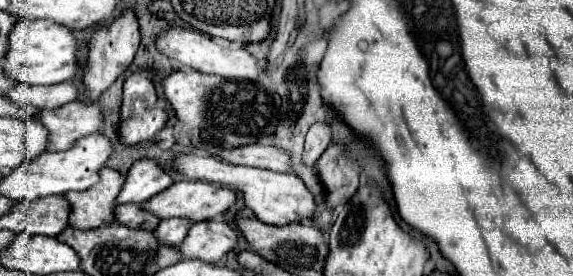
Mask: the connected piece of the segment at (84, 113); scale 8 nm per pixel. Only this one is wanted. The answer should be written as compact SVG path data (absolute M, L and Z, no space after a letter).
M71 102L53 110L41 110L35 120L49 132L47 152L59 152L71 148L83 136L95 134L103 126L103 112L97 104Z

